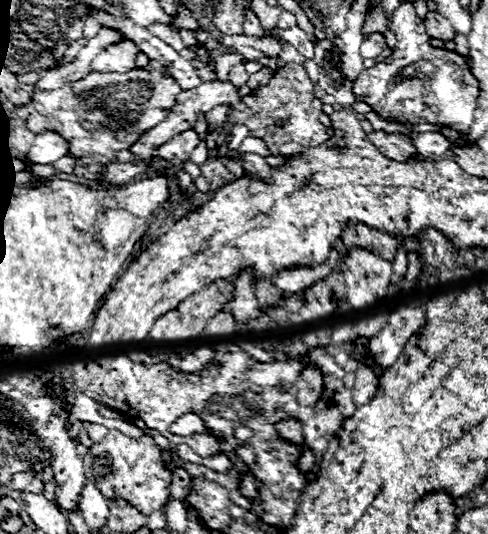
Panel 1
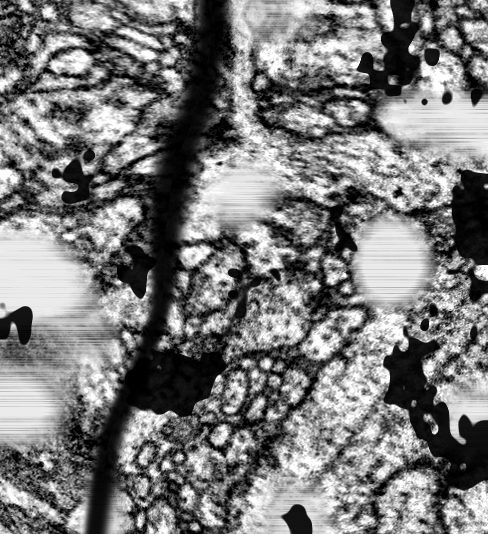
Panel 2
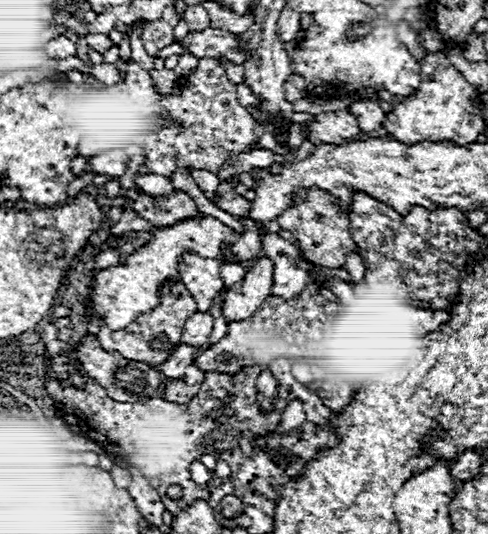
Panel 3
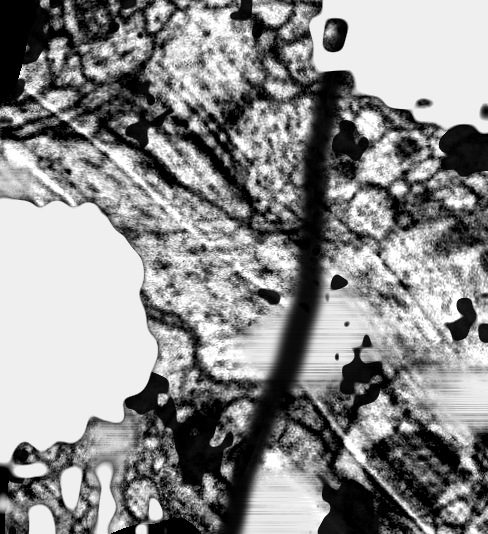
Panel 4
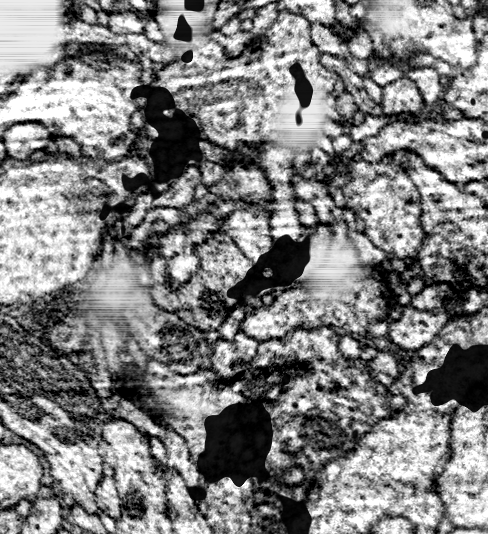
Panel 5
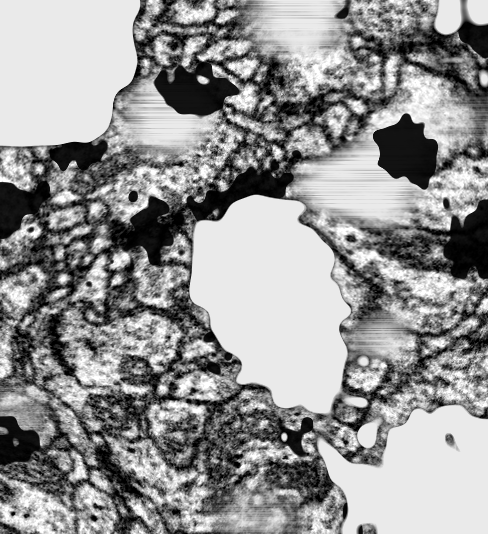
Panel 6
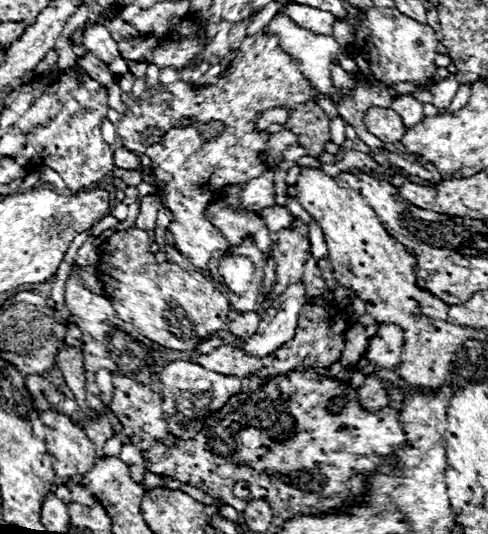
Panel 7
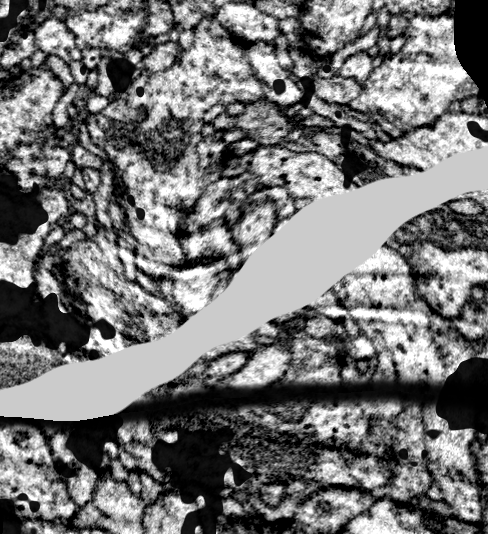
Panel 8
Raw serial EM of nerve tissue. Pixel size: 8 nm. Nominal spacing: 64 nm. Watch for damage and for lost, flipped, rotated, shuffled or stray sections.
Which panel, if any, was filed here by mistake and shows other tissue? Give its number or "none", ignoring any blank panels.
4

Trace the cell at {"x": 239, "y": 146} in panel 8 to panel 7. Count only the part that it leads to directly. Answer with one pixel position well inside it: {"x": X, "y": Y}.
{"x": 293, "y": 153}

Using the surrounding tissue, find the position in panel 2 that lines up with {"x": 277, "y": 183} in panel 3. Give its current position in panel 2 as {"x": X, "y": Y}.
{"x": 235, "y": 163}

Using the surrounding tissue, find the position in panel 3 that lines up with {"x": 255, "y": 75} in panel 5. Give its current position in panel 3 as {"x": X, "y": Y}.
{"x": 184, "y": 112}

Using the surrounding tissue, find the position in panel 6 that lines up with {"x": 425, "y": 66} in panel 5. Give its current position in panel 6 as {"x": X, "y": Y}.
{"x": 332, "y": 112}

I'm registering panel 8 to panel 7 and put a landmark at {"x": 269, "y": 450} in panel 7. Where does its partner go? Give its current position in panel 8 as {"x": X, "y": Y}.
{"x": 280, "y": 425}

